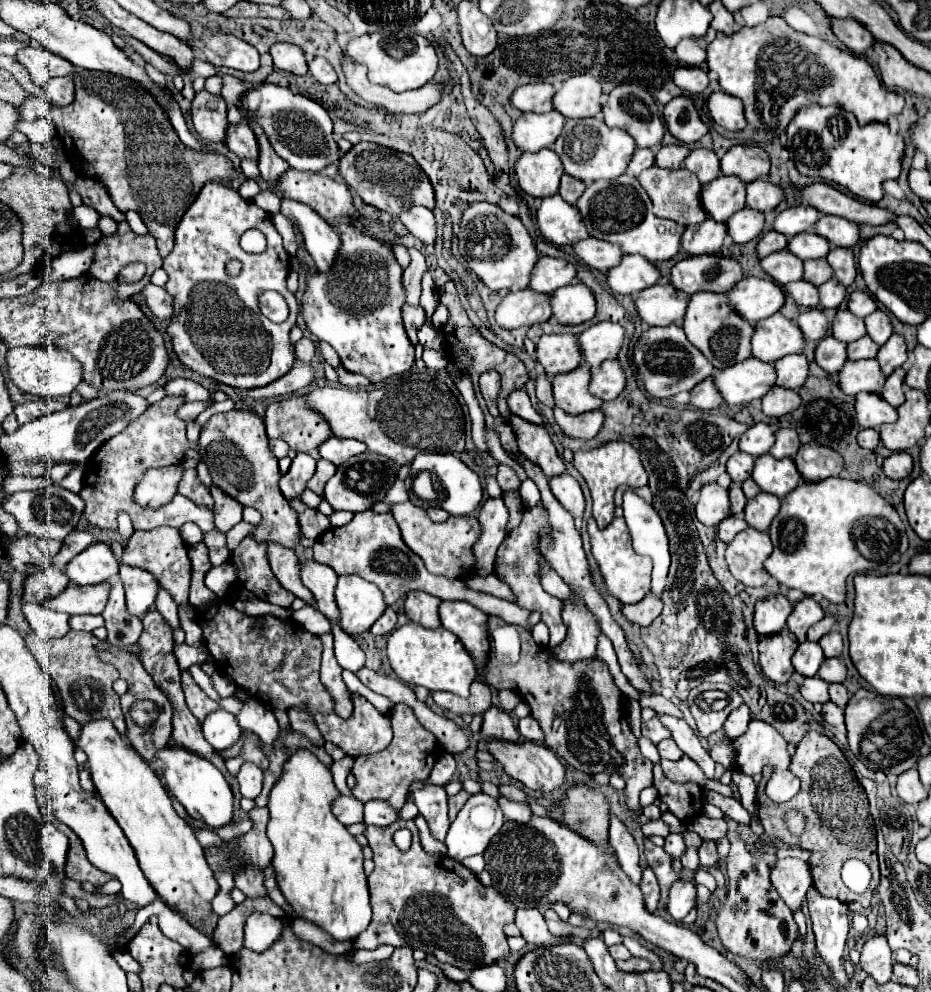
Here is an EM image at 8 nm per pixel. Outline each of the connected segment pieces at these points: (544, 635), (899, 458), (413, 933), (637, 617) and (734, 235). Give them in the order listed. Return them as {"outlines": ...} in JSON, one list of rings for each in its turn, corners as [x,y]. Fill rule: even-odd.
{"outlines":[[[[538,622],[538,624],[532,628],[532,638],[536,640],[536,644],[548,646],[548,628],[546,628],[546,624]]],[[[896,452],[896,454],[890,454],[884,464],[882,464],[882,470],[888,478],[892,480],[902,480],[906,478],[910,472],[912,472],[912,456],[908,452]]],[[[398,820],[398,822],[384,826],[384,828],[366,826],[364,836],[368,838],[368,844],[374,852],[374,864],[376,864],[372,874],[368,876],[372,922],[366,928],[366,932],[356,936],[356,940],[352,942],[354,948],[372,950],[372,948],[378,948],[380,944],[410,946],[414,950],[420,948],[426,954],[434,954],[440,962],[454,964],[456,968],[460,968],[464,972],[470,972],[470,970],[484,966],[484,964],[492,964],[500,956],[508,954],[508,942],[506,942],[506,934],[502,932],[502,928],[506,922],[514,920],[516,906],[512,902],[504,900],[504,896],[500,896],[494,888],[482,886],[480,880],[476,878],[476,874],[472,874],[460,862],[456,862],[448,856],[442,858],[442,856],[426,854],[424,848],[420,846],[414,820],[408,820],[408,822]],[[408,826],[410,826],[410,832],[414,832],[412,848],[408,852],[400,852],[396,848],[396,844],[392,842],[392,834],[398,828],[408,828]]],[[[646,594],[640,602],[632,604],[632,606],[622,606],[622,614],[626,616],[626,620],[630,620],[632,624],[638,626],[648,626],[652,624],[652,620],[662,612],[662,600]]],[[[742,208],[740,212],[732,214],[726,222],[728,236],[736,244],[746,244],[746,242],[758,238],[762,228],[764,228],[764,214],[752,210],[752,208]]]]}

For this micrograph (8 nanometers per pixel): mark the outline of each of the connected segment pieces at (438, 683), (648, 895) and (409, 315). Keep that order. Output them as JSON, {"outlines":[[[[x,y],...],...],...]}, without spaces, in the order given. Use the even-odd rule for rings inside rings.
{"outlines":[[[[408,622],[388,636],[386,652],[388,652],[392,670],[410,688],[424,686],[430,692],[444,690],[444,692],[452,692],[456,696],[466,698],[470,684],[476,680],[476,666],[472,656],[468,654],[460,638],[456,638],[456,634],[444,628],[426,630],[420,624]]],[[[646,868],[642,872],[640,890],[644,894],[644,906],[646,906],[646,910],[648,912],[656,912],[658,900],[660,900],[660,886],[658,886],[658,880],[656,880],[656,876],[654,876],[654,872],[650,868]]],[[[404,304],[402,306],[402,320],[404,320],[404,328],[406,328],[406,334],[410,338],[410,342],[416,346],[418,340],[416,340],[416,332],[418,328],[424,324],[424,308],[420,306],[410,306],[410,304]]]]}

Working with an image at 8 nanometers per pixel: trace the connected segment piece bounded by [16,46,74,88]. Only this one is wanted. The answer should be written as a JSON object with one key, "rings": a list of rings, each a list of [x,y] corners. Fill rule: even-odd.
{"rings":[[[40,46],[20,48],[16,54],[16,60],[28,70],[32,82],[40,88],[44,88],[48,78],[68,76],[74,68],[74,66],[70,66],[68,60],[54,56],[52,52],[48,52],[46,48],[40,48]]]}

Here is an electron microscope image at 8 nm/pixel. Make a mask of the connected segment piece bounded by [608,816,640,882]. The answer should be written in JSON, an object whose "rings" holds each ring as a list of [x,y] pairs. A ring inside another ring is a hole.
{"rings":[[[610,818],[610,846],[614,848],[622,870],[634,880],[640,880],[640,866],[638,866],[638,844],[628,832],[628,828],[616,818]]]}

